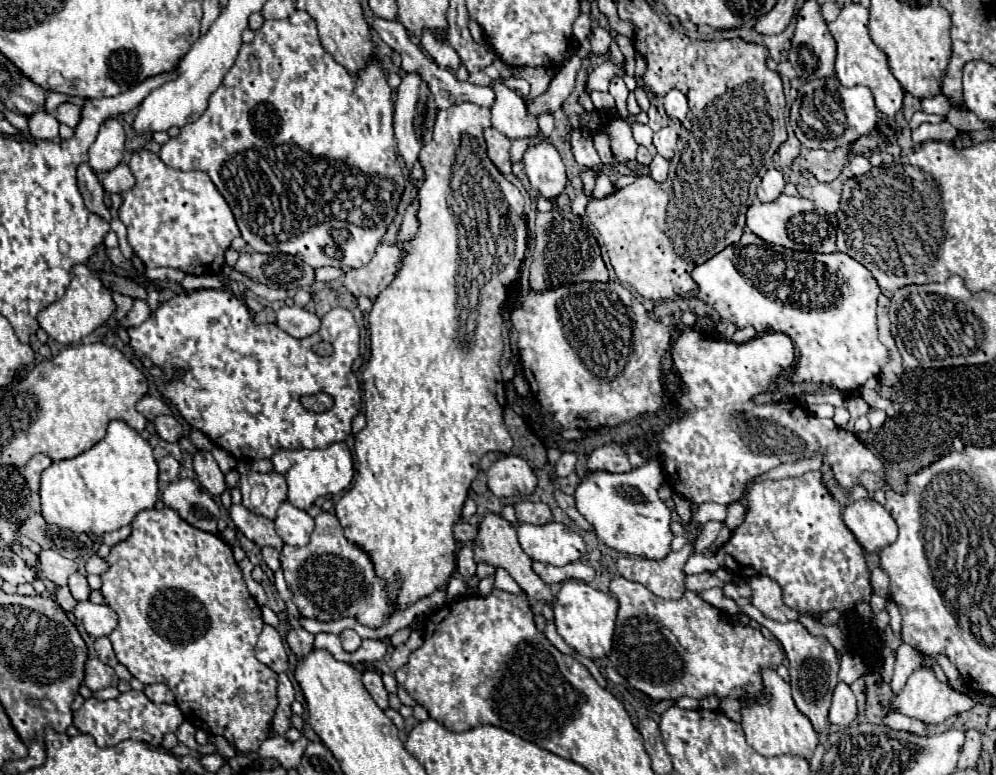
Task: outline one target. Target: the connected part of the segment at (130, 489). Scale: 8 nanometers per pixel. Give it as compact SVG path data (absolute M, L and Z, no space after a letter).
M111 420L107 434L87 452L53 462L41 474L41 514L49 524L71 532L105 532L129 526L135 516L149 510L159 494L159 466L147 438L121 420Z

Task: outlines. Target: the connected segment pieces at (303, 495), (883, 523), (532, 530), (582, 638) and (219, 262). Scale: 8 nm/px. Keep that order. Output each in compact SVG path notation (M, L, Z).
M333 442L323 450L277 450L271 458L273 472L283 474L289 486L289 502L301 510L309 510L313 502L325 494L337 494L349 488L353 478L353 460L345 442Z
M875 498L847 504L843 510L843 522L865 552L879 552L883 546L897 540L895 520Z
M547 522L545 526L521 524L517 530L521 548L539 562L553 566L565 566L581 560L587 544L581 534L559 522Z
M567 580L563 582L557 598L555 598L555 626L559 636L577 650L577 654L587 656L591 660L603 658L611 652L615 616L617 616L617 600L609 594L603 594L585 582Z
M149 150L135 152L129 168L133 170L137 182L131 190L123 192L123 204L117 210L121 222L127 226L127 242L135 250L137 258L149 268L155 266L171 266L183 270L185 274L219 274L225 264L225 250L231 246L233 238L239 236L239 228L235 224L233 212L225 198L219 194L215 184L205 172L191 170L175 170L159 160L157 154Z

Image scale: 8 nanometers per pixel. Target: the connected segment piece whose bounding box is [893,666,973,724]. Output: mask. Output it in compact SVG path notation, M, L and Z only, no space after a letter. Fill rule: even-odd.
M925 666L919 668L919 670L915 670L909 676L903 692L897 694L897 696L893 696L893 702L897 706L897 712L901 712L905 716L911 716L911 718L917 718L921 722L933 722L933 724L939 724L939 722L947 720L949 716L967 712L973 706L973 700L967 694L951 688L947 682L937 680L935 672L931 668L925 668Z

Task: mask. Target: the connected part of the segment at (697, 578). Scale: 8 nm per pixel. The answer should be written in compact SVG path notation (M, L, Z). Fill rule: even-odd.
M704 572L696 575L689 575L685 581L685 588L688 591L707 590L713 587L723 587L726 583L720 581L713 573Z

